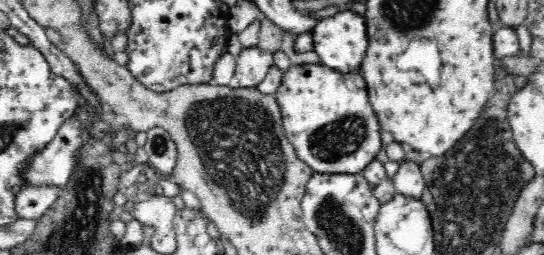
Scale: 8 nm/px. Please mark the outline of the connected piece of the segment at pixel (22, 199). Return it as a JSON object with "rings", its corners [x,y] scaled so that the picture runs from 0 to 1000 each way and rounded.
{"rings":[[[64,718],[46,729],[31,761],[31,835],[39,843],[39,859],[50,851],[72,859],[101,800],[112,745],[108,725],[97,718]]]}

